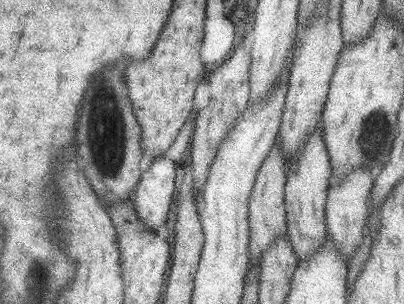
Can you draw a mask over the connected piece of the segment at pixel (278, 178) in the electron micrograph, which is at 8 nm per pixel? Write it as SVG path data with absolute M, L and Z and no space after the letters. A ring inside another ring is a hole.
M278 142L270 149L270 152L258 168L258 174L254 180L254 186L250 192L250 261L251 265L262 260L262 254L269 245L286 234L286 215L284 210L284 184L286 174L284 172L286 161L282 158L282 152L278 150Z

